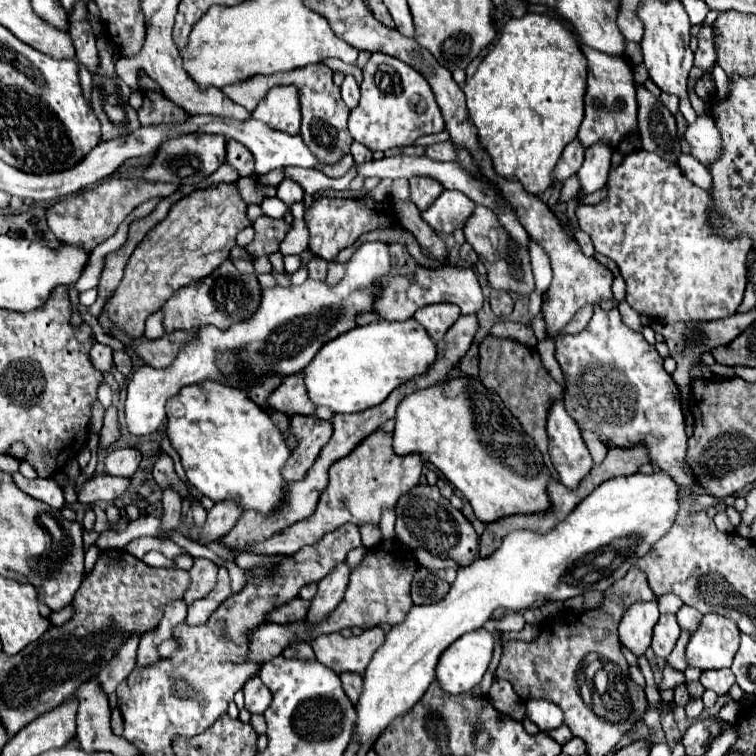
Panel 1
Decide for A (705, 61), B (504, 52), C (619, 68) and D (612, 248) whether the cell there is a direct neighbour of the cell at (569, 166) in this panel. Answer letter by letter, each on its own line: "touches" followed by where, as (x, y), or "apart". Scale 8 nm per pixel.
A: apart
B: touches (559, 157)
C: touches (581, 142)
D: apart

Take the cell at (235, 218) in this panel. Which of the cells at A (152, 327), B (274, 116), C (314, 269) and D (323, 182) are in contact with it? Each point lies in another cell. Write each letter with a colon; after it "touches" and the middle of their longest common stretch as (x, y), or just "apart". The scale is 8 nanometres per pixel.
A: touches (146, 320)
B: apart
C: apart
D: apart

